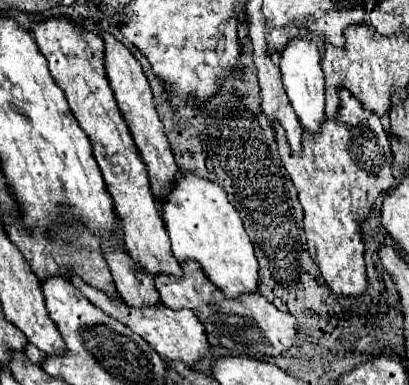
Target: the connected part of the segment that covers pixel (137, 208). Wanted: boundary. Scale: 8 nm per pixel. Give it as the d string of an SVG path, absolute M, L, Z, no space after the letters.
M56 17L48 19L40 25L32 27L32 35L48 61L52 79L60 85L66 93L70 109L78 119L80 127L88 135L94 157L98 167L104 175L108 191L114 199L114 207L118 217L122 219L124 231L124 245L128 255L132 257L136 269L150 273L152 277L158 275L176 275L182 277L182 267L172 255L168 233L164 229L164 221L158 213L156 199L150 191L148 171L140 157L140 151L132 139L128 123L124 121L118 103L114 99L114 91L110 87L106 65L104 65L104 41L86 31L78 31L70 17Z

